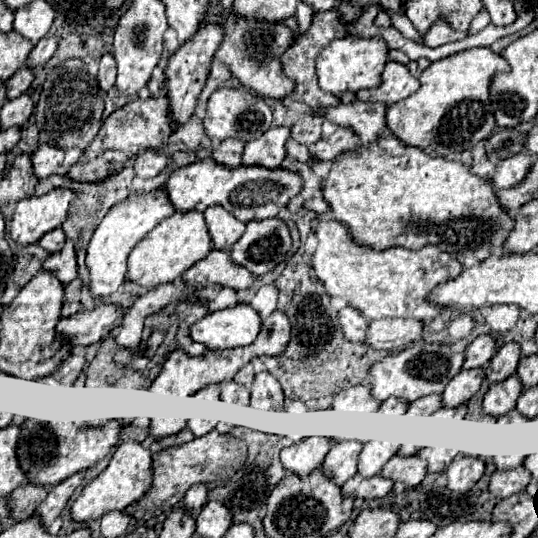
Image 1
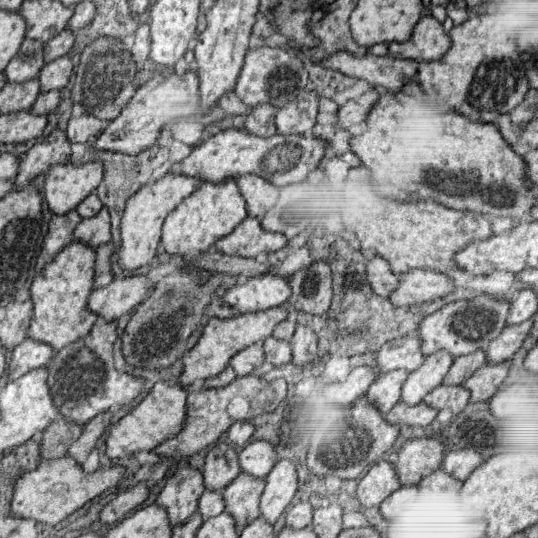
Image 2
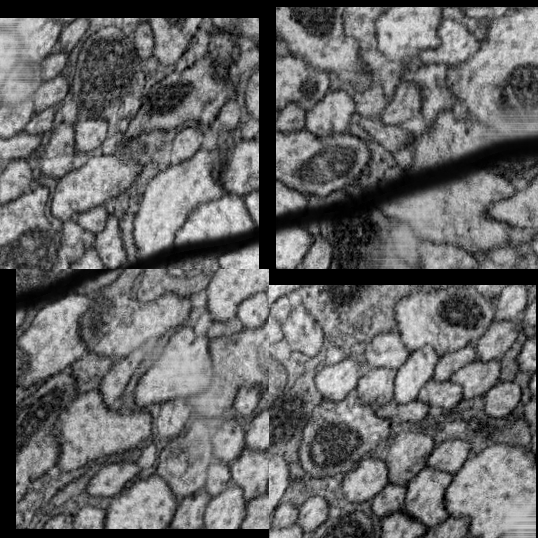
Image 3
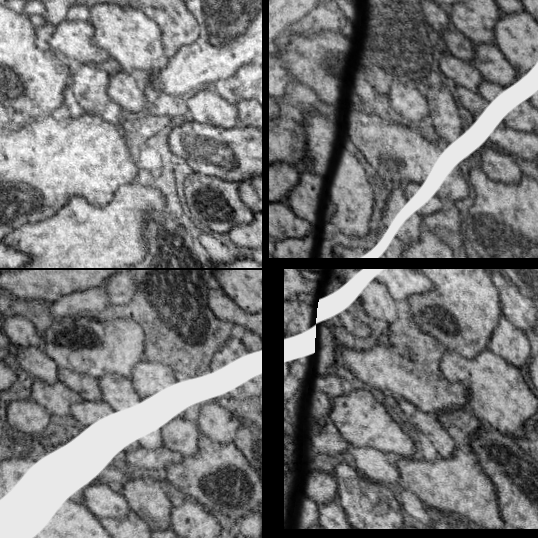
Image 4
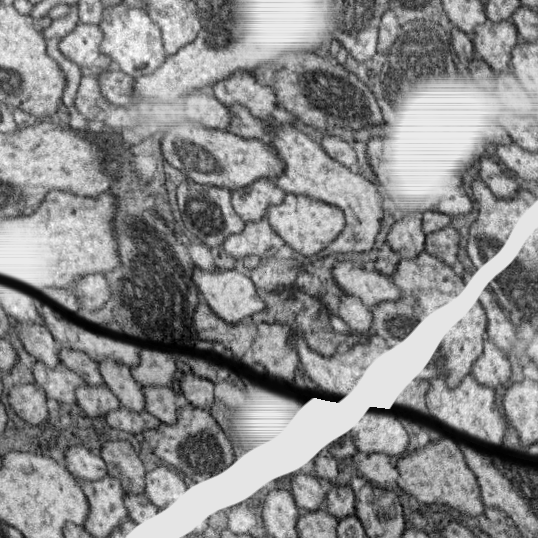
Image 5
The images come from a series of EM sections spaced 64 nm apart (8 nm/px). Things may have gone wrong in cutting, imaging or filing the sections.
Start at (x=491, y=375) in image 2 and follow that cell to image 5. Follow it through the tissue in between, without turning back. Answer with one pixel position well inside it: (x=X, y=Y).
(x=58, y=383)

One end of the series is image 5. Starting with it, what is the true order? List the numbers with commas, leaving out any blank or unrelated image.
5, 4, 3, 1, 2

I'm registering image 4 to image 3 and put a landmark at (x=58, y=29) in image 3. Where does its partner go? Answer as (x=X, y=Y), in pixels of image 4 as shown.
(x=445, y=7)

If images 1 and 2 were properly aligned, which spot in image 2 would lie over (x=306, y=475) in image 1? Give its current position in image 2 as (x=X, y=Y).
(x=346, y=409)

